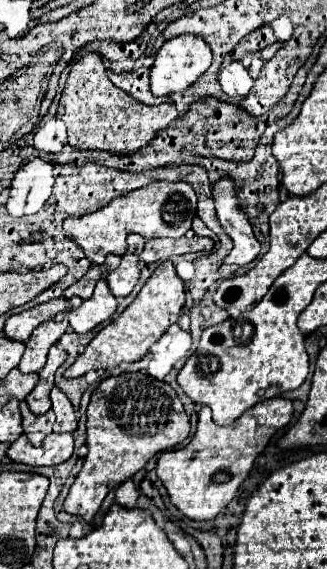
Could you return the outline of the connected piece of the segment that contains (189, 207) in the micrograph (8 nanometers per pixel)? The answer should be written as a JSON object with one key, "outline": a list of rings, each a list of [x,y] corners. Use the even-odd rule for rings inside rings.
{"outline":[[[159,181],[139,191],[131,191],[123,197],[117,197],[95,213],[67,217],[63,221],[63,231],[85,251],[91,263],[101,265],[109,253],[115,253],[115,255],[125,253],[129,233],[139,233],[145,239],[153,239],[153,237],[177,239],[191,229],[191,221],[195,215],[197,215],[197,195],[189,183]]]}

